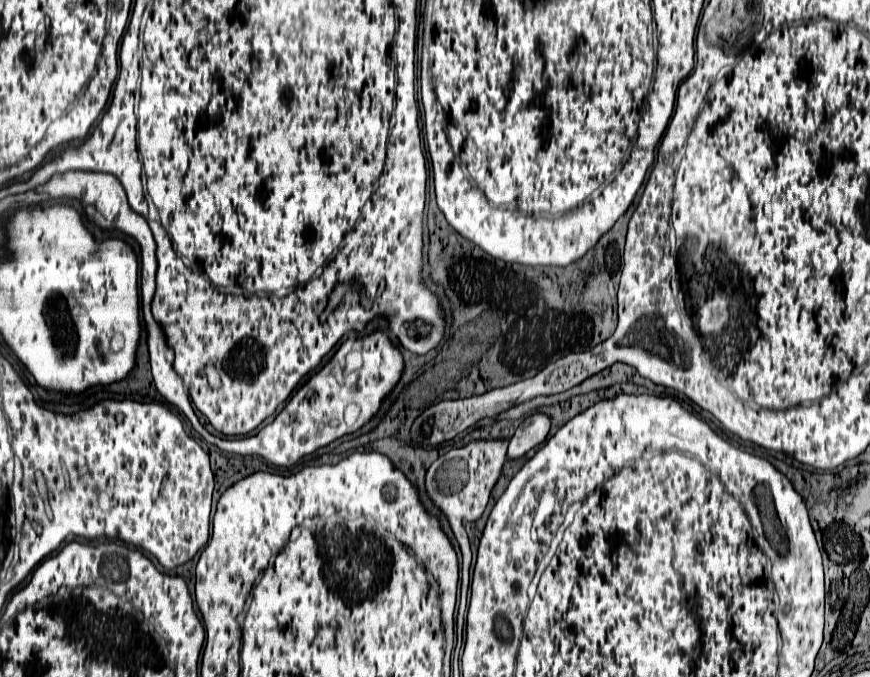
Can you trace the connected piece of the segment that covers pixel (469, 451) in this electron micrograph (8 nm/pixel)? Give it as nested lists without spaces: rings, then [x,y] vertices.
[[[494,439],[494,441],[472,441],[462,449],[450,449],[442,457],[438,457],[430,469],[426,471],[426,493],[436,509],[448,519],[450,529],[454,533],[454,539],[460,545],[462,553],[462,575],[470,569],[470,541],[466,535],[466,523],[476,521],[488,503],[490,491],[500,477],[500,469],[506,461],[506,439]]]

